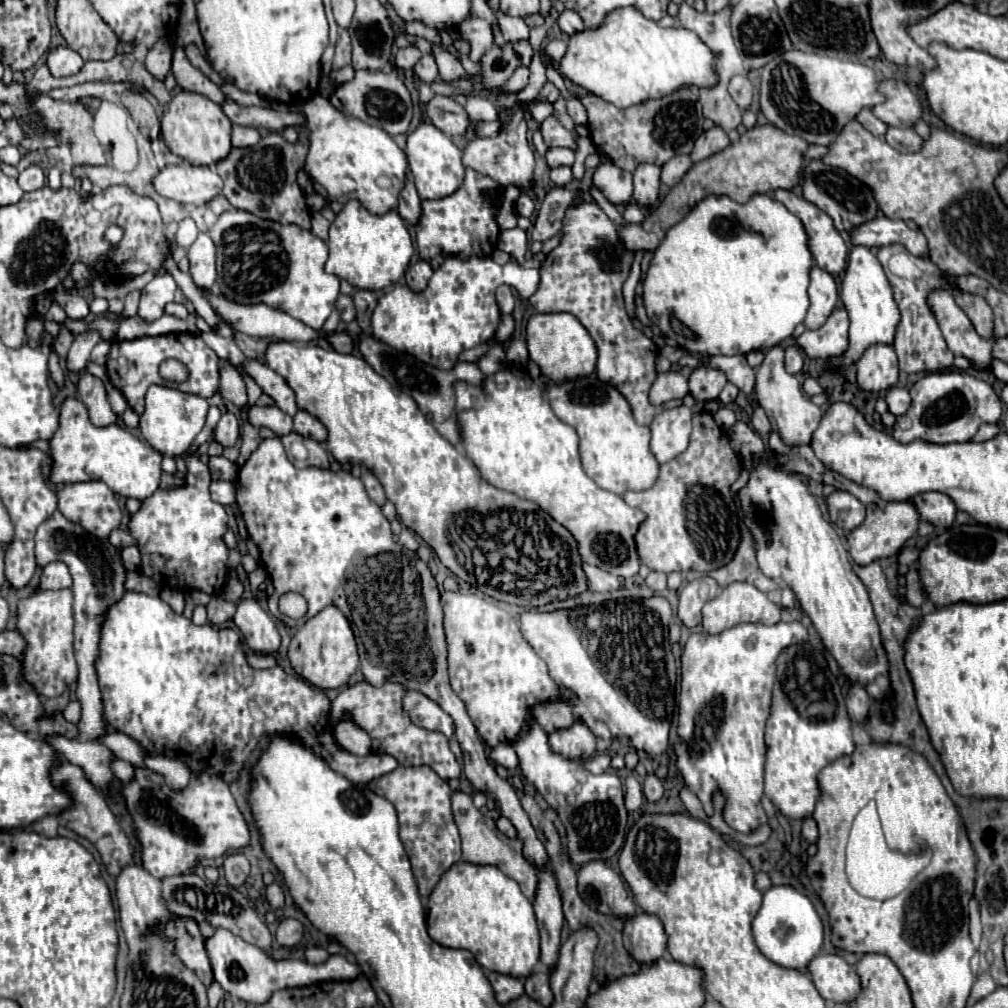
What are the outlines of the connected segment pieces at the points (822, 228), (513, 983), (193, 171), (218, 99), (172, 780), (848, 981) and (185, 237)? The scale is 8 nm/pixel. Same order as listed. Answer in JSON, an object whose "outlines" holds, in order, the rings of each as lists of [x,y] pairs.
{"outlines":[[[[776,189],[774,199],[786,205],[788,211],[792,211],[806,227],[808,233],[808,245],[810,253],[820,269],[824,269],[830,275],[838,275],[846,269],[846,257],[848,247],[836,227],[832,225],[832,219],[820,211],[816,205],[808,203],[802,197],[796,197],[792,191]]],[[[486,971],[486,977],[488,977],[488,981],[496,993],[496,1001],[500,1005],[506,1005],[508,1001],[518,999],[524,993],[524,981],[522,979],[508,977],[502,973],[492,973],[492,971]]],[[[190,163],[166,165],[154,179],[152,185],[162,197],[178,203],[206,205],[222,189],[222,179],[210,167],[196,167]]],[[[176,47],[176,49],[174,49],[174,55],[172,55],[172,73],[174,73],[176,83],[178,83],[180,89],[200,93],[200,95],[212,99],[214,103],[222,105],[224,93],[220,91],[220,87],[214,85],[200,69],[196,69],[196,67],[188,61],[188,57],[184,55],[184,49],[182,49],[182,47]]],[[[148,755],[144,759],[144,767],[164,775],[166,783],[172,789],[184,789],[190,781],[190,769],[186,763],[178,761],[178,759],[170,759],[166,755]]],[[[816,955],[808,973],[816,991],[832,1003],[848,1003],[858,995],[860,979],[852,965],[848,965],[840,955]]],[[[186,217],[178,223],[178,231],[176,231],[176,245],[178,247],[190,247],[198,237],[198,229],[196,229],[196,223]]]]}

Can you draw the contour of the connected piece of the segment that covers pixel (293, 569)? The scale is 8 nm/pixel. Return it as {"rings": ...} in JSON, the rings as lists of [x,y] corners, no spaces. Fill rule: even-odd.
{"rings":[[[274,437],[274,439],[264,439],[260,445],[258,445],[258,449],[248,457],[248,461],[242,465],[242,469],[238,471],[238,479],[236,479],[236,503],[238,503],[238,507],[240,507],[240,511],[242,511],[242,517],[246,517],[246,529],[248,529],[248,535],[250,535],[250,539],[258,545],[258,549],[260,549],[260,557],[262,557],[262,563],[264,563],[264,567],[266,567],[266,571],[268,571],[268,575],[272,577],[272,583],[274,583],[274,593],[270,595],[270,599],[268,599],[268,607],[270,607],[270,613],[274,615],[274,617],[278,617],[280,621],[284,621],[286,625],[296,625],[296,623],[302,623],[302,621],[306,621],[306,619],[310,619],[310,617],[314,617],[320,609],[324,609],[327,605],[336,605],[336,607],[340,607],[344,613],[346,613],[346,617],[348,617],[348,621],[350,621],[350,625],[354,627],[354,631],[356,631],[356,637],[360,639],[360,643],[362,645],[358,645],[358,655],[360,655],[360,671],[364,673],[364,679],[366,681],[370,681],[372,685],[382,685],[386,679],[392,679],[392,681],[404,681],[404,685],[408,685],[408,689],[416,689],[416,691],[422,691],[424,695],[428,695],[432,701],[436,701],[452,719],[454,719],[454,725],[456,725],[456,739],[458,739],[458,743],[460,743],[460,747],[462,747],[462,751],[464,751],[464,773],[466,773],[466,777],[472,781],[472,785],[478,789],[478,791],[482,791],[482,793],[486,793],[488,797],[492,797],[494,801],[496,801],[496,809],[500,811],[500,815],[502,817],[506,817],[506,819],[510,819],[512,821],[512,825],[518,829],[518,837],[524,841],[524,849],[526,849],[526,855],[542,869],[542,881],[538,881],[538,897],[534,899],[534,911],[536,911],[536,919],[538,919],[538,927],[540,927],[540,937],[542,937],[542,955],[540,955],[540,961],[552,971],[554,969],[554,965],[556,965],[556,961],[558,961],[558,951],[560,951],[560,935],[562,935],[562,925],[564,925],[564,915],[562,915],[562,901],[560,901],[560,895],[558,895],[558,889],[556,889],[556,879],[554,879],[554,875],[550,873],[550,869],[546,869],[546,861],[548,861],[548,857],[546,857],[546,851],[544,851],[544,845],[538,841],[538,837],[536,837],[536,833],[534,833],[534,827],[530,825],[530,819],[526,817],[526,813],[524,813],[524,809],[520,807],[520,801],[518,801],[518,795],[516,795],[516,791],[514,791],[514,787],[506,781],[506,779],[502,779],[502,777],[498,777],[498,773],[496,773],[496,769],[488,763],[488,757],[486,757],[486,751],[484,751],[484,743],[482,743],[482,739],[478,737],[478,733],[476,733],[476,727],[474,727],[474,723],[470,721],[470,717],[468,717],[468,713],[466,713],[466,707],[464,707],[464,703],[458,699],[458,695],[452,691],[452,687],[450,687],[450,683],[448,683],[448,667],[446,667],[446,641],[444,641],[444,629],[442,629],[442,607],[440,607],[440,593],[438,593],[438,587],[436,587],[436,579],[432,577],[432,573],[430,573],[430,569],[428,569],[428,565],[424,563],[424,561],[420,561],[418,559],[418,555],[414,553],[414,551],[410,551],[410,549],[406,549],[406,547],[398,547],[398,543],[394,541],[394,537],[392,537],[392,531],[390,531],[390,523],[388,523],[388,519],[382,515],[382,509],[378,507],[378,505],[374,505],[374,501],[370,501],[370,497],[366,497],[366,491],[364,491],[364,485],[360,483],[360,479],[356,479],[356,477],[352,477],[348,471],[330,471],[330,469],[320,469],[320,467],[308,467],[308,469],[296,469],[290,461],[288,461],[288,457],[286,457],[286,451],[284,451],[284,447],[282,447],[282,443],[280,443],[280,439],[278,437]],[[288,591],[296,591],[296,593],[300,593],[304,599],[306,599],[306,603],[308,603],[308,613],[306,613],[306,617],[302,619],[302,621],[292,621],[292,619],[288,619],[286,615],[282,615],[280,613],[280,609],[278,609],[278,597],[282,595],[282,593],[288,593]],[[338,593],[342,593],[344,597],[342,599],[338,599]]]}

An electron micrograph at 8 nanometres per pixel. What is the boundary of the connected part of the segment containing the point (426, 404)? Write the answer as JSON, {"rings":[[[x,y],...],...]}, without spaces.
{"rings":[[[362,333],[360,341],[358,341],[358,353],[362,355],[362,359],[378,373],[382,375],[386,381],[390,381],[390,385],[394,385],[398,391],[410,395],[418,409],[424,413],[424,417],[438,429],[438,433],[442,433],[450,443],[458,443],[458,425],[456,425],[456,417],[454,413],[454,381],[466,381],[472,385],[478,385],[484,381],[484,373],[474,365],[474,363],[456,363],[452,369],[442,371],[436,369],[432,365],[426,365],[422,361],[418,361],[416,357],[396,351],[394,347],[382,343],[380,339],[376,339],[372,333]]]}

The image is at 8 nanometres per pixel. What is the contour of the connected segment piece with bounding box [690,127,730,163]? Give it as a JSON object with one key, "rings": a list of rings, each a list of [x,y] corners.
{"rings":[[[712,127],[712,129],[704,131],[704,133],[696,139],[690,157],[692,157],[692,161],[696,163],[696,161],[702,161],[702,159],[706,159],[706,157],[722,151],[722,149],[728,147],[728,145],[730,145],[730,141],[728,141],[728,135],[724,133],[724,129],[722,129],[722,127]]]}

